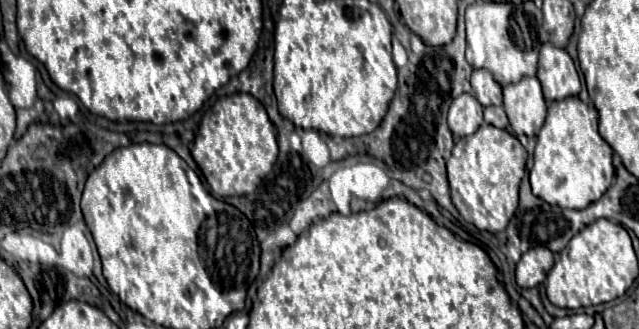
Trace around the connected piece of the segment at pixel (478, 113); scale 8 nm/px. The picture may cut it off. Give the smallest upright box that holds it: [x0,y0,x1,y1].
[447,94,483,138]

